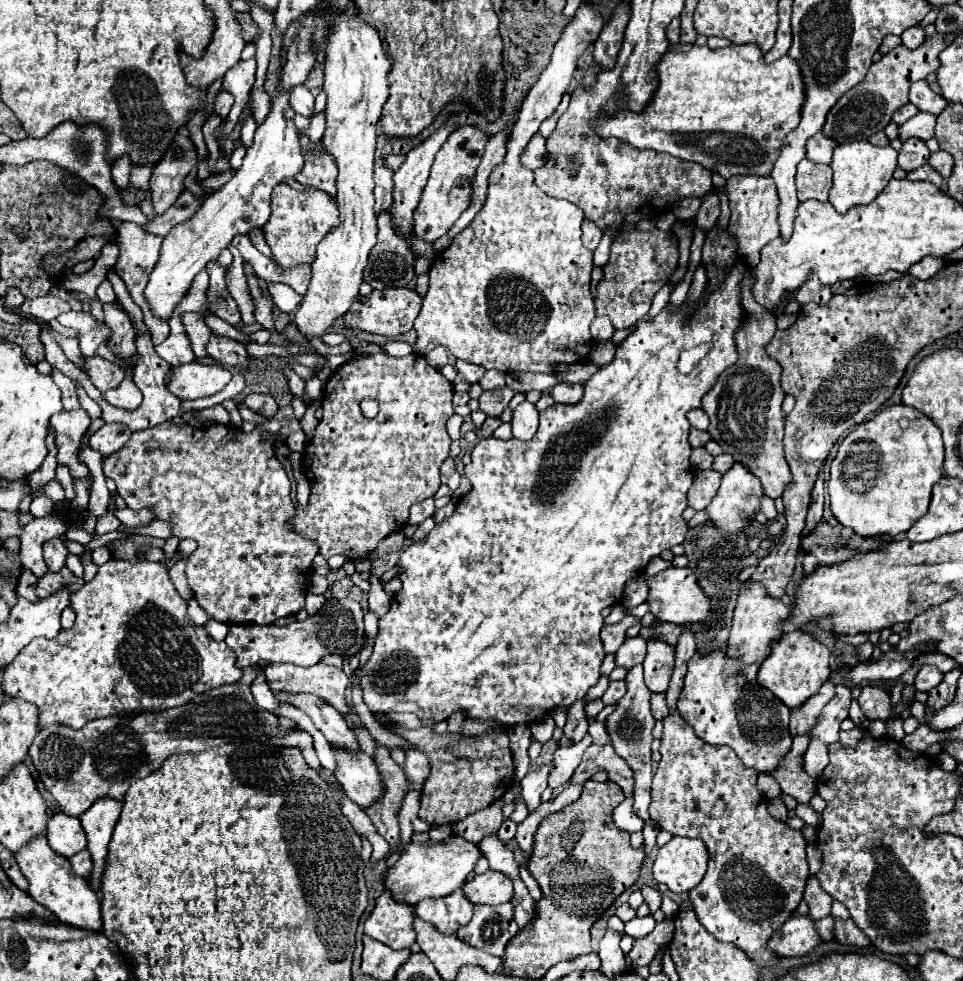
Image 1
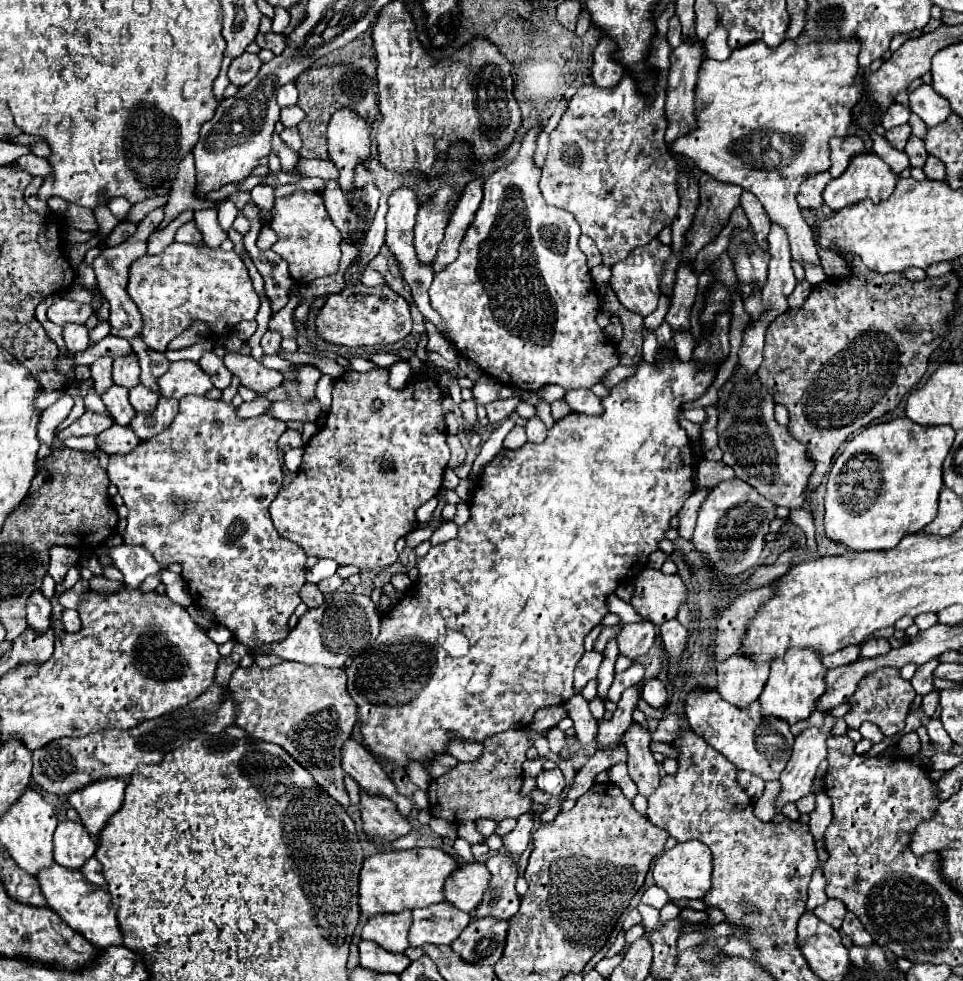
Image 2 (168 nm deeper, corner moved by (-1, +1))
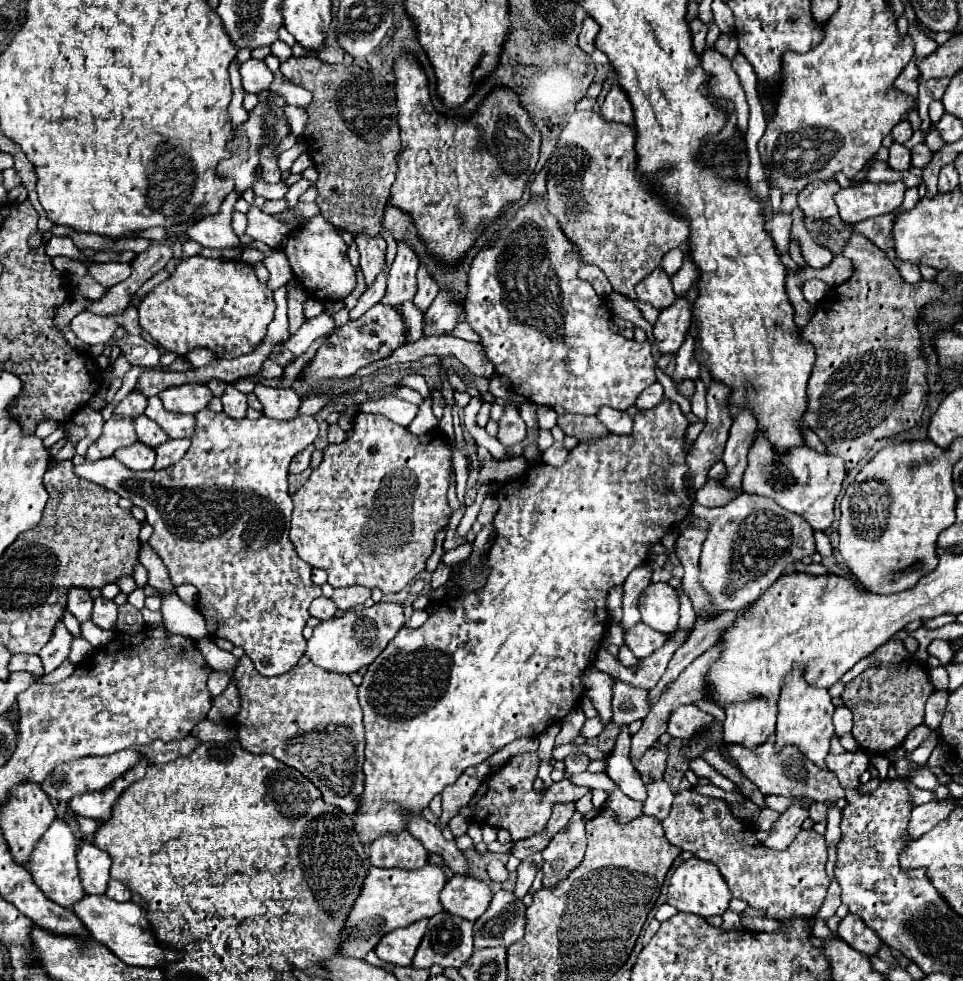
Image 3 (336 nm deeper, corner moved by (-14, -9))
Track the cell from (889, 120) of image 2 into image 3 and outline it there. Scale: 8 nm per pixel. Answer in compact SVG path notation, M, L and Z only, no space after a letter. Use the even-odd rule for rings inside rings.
M898 123L898 127L892 129L892 139L894 143L904 143L912 137L912 127L910 123Z

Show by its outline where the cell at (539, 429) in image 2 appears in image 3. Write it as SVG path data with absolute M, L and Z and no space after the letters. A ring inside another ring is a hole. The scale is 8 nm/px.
M554 441L554 445L546 449L546 453L542 455L542 461L550 467L562 467L566 459L568 459L568 449L564 447L564 443L558 443L558 441Z

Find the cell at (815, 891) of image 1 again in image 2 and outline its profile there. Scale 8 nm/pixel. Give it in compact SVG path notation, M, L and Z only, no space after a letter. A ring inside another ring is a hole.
M829 899L825 905L817 907L813 913L815 913L821 921L825 921L825 923L829 923L831 927L839 929L839 927L841 927L841 921L843 921L843 917L845 917L845 913L847 913L847 909L845 909L845 905L843 905L841 901Z

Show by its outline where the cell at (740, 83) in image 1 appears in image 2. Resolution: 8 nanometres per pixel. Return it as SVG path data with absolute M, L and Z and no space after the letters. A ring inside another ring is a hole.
M799 35L797 39L785 39L779 47L771 49L767 47L763 41L753 41L749 45L743 45L739 49L733 49L733 53L729 55L729 59L725 61L715 61L715 59L705 59L701 61L699 65L699 71L697 71L697 85L695 85L695 129L685 133L685 135L679 135L671 145L669 149L673 153L679 153L679 155L685 155L687 159L691 159L693 163L697 163L697 167L703 171L703 173L709 173L711 177L715 177L717 181L725 181L725 183L735 183L735 185L741 185L745 191L751 191L765 207L767 215L771 217L771 221L779 221L779 225L785 225L787 233L789 233L789 245L791 245L791 255L793 255L793 261L797 263L811 263L811 265L821 265L821 259L819 259L819 253L817 253L817 245L813 241L813 231L811 227L803 221L801 217L801 211L799 211L799 205L795 201L795 195L799 191L799 185L803 181L803 177L807 177L809 173L817 173L821 169L829 169L829 147L827 147L827 141L831 137L845 137L849 133L849 127L851 127L851 109L853 105L861 99L863 95L863 87L857 87L855 85L855 75L857 75L857 69L859 69L859 63L857 63L857 53L859 53L859 45L857 41L839 41L839 43L821 43L821 41L813 41L813 37L805 37L805 35Z

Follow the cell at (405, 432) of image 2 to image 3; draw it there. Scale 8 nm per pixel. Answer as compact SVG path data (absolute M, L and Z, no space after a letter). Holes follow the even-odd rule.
M356 415L354 419L354 435L340 445L328 445L324 449L324 459L322 463L312 469L312 475L308 481L294 493L294 513L292 513L292 529L290 529L290 541L294 543L300 559L304 559L312 569L324 569L328 573L328 583L332 587L350 587L350 585L362 585L368 589L380 589L382 593L398 593L402 591L408 583L412 583L424 569L426 569L426 559L432 555L434 545L436 545L436 533L448 527L452 509L448 505L446 493L450 487L448 481L448 471L452 467L452 453L448 447L448 441L442 431L430 431L426 435L414 437L408 433L406 427L400 427L392 423L390 419L382 415Z

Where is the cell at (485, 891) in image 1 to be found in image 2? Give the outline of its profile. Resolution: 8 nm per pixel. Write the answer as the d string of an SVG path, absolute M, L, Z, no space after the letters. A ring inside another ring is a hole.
M483 863L463 865L445 881L445 899L457 909L471 913L483 901L483 895L489 889L489 881L491 873Z

